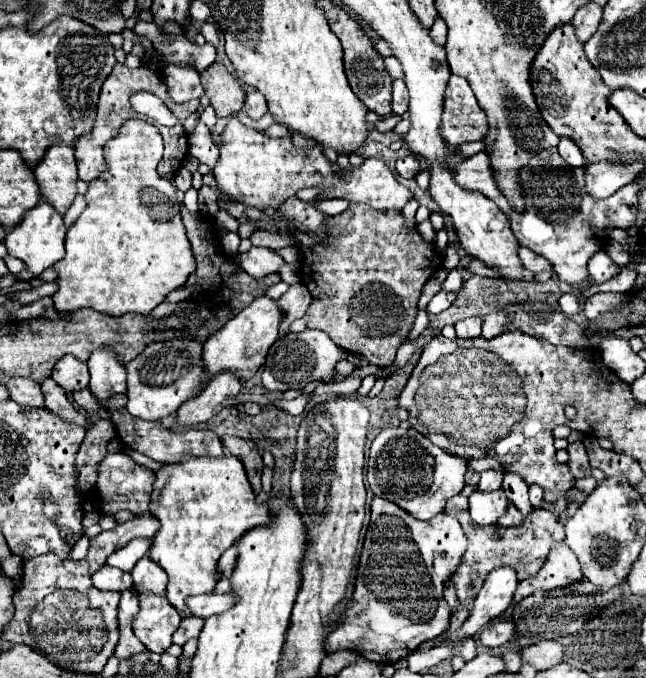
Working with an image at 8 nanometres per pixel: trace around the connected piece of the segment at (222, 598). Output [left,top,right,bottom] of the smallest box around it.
[187,593,233,619]

